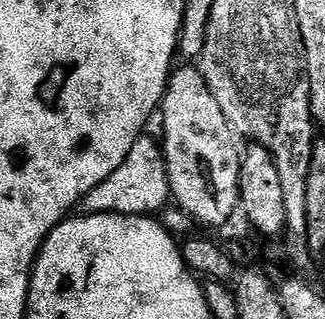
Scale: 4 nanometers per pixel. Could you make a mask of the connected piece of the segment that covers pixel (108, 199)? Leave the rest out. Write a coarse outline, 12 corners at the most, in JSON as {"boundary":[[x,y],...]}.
{"boundary":[[135,140],[127,160],[79,206],[156,215],[170,205],[162,143]]}

